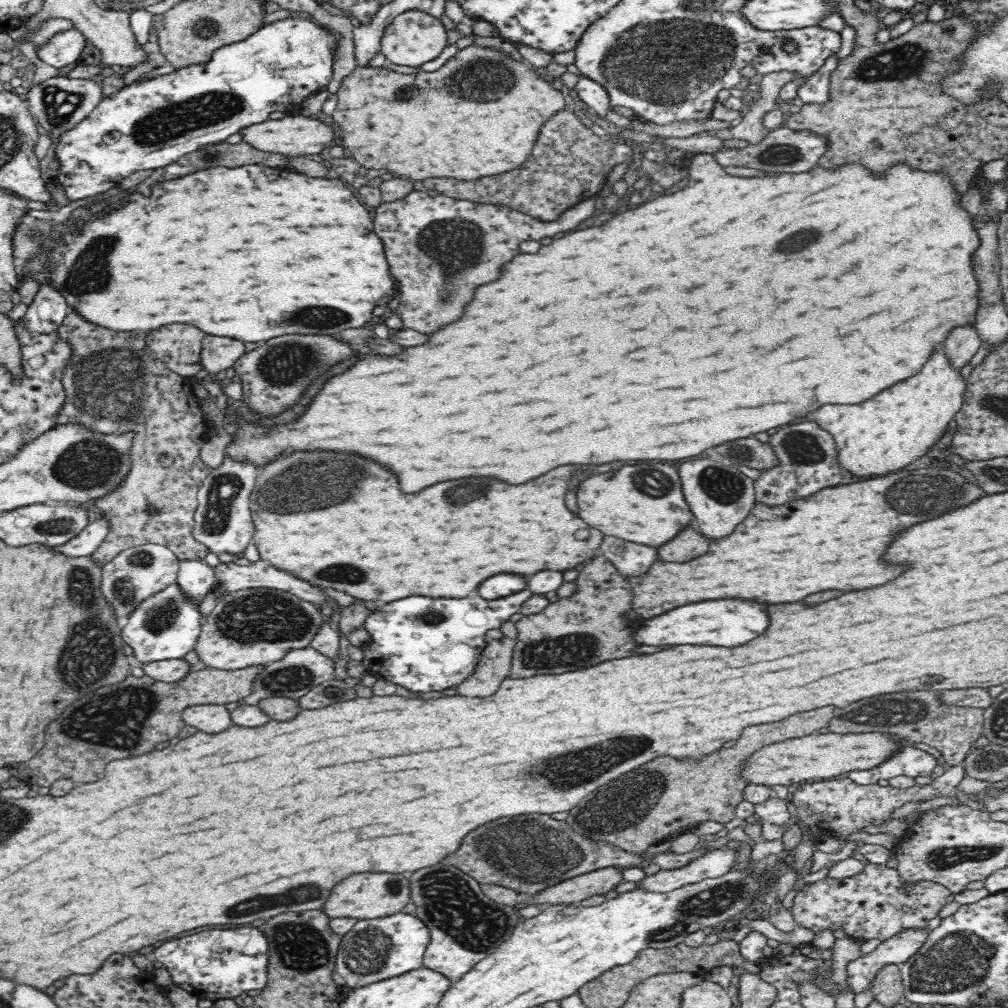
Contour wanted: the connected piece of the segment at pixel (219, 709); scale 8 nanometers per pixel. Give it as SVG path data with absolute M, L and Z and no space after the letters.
M199 704L188 707L182 712L182 720L188 726L194 726L198 731L218 734L233 724L231 712L226 705Z

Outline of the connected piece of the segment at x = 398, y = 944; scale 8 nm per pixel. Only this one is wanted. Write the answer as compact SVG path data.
M398 912L379 919L359 920L341 936L335 970L346 986L357 989L420 968L428 944L430 931L416 915Z

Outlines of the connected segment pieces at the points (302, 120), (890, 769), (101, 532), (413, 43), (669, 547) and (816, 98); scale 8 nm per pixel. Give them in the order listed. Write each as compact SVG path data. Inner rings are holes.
M301 114L294 115L293 117L276 116L269 118L266 122L240 128L238 132L241 134L241 142L260 151L276 153L287 157L324 158L330 142L334 140L334 130L330 126Z
M908 744L902 747L892 758L877 767L850 771L844 776L852 779L856 784L876 784L880 780L890 780L896 776L932 776L940 756L920 745Z
M94 520L92 524L86 526L75 538L72 538L62 544L50 548L55 554L74 558L88 556L90 557L100 546L100 542L109 534L109 524L105 520Z
M409 10L395 16L385 28L381 39L381 54L396 65L421 67L440 56L447 47L447 40L448 33L438 17L432 17L418 10Z
M690 526L684 528L674 540L658 548L660 560L666 560L666 562L686 562L706 552L708 552L708 540Z
M830 56L827 62L805 82L797 88L797 95L806 104L826 104L830 96L830 76L838 67L837 56Z

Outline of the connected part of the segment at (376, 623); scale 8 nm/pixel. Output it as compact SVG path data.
M522 590L500 600L480 602L480 598L424 598L424 596L410 596L406 600L386 603L379 609L372 611L365 620L363 628L372 636L372 641L363 646L365 653L363 662L370 674L394 682L398 687L404 687L414 692L440 692L460 684L468 678L479 664L479 655L486 646L484 632L499 628L509 620L512 614L521 610L522 602L530 596L530 590Z

